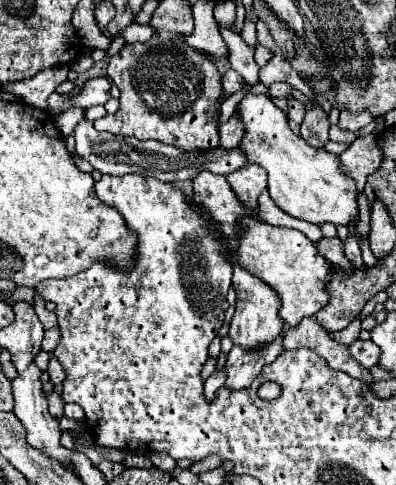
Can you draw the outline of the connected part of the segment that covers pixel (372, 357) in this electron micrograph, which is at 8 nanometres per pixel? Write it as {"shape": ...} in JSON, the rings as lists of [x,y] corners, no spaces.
{"shape":[[[355,340],[349,346],[351,358],[355,358],[363,368],[371,368],[379,360],[379,346],[375,346],[371,340]]]}

